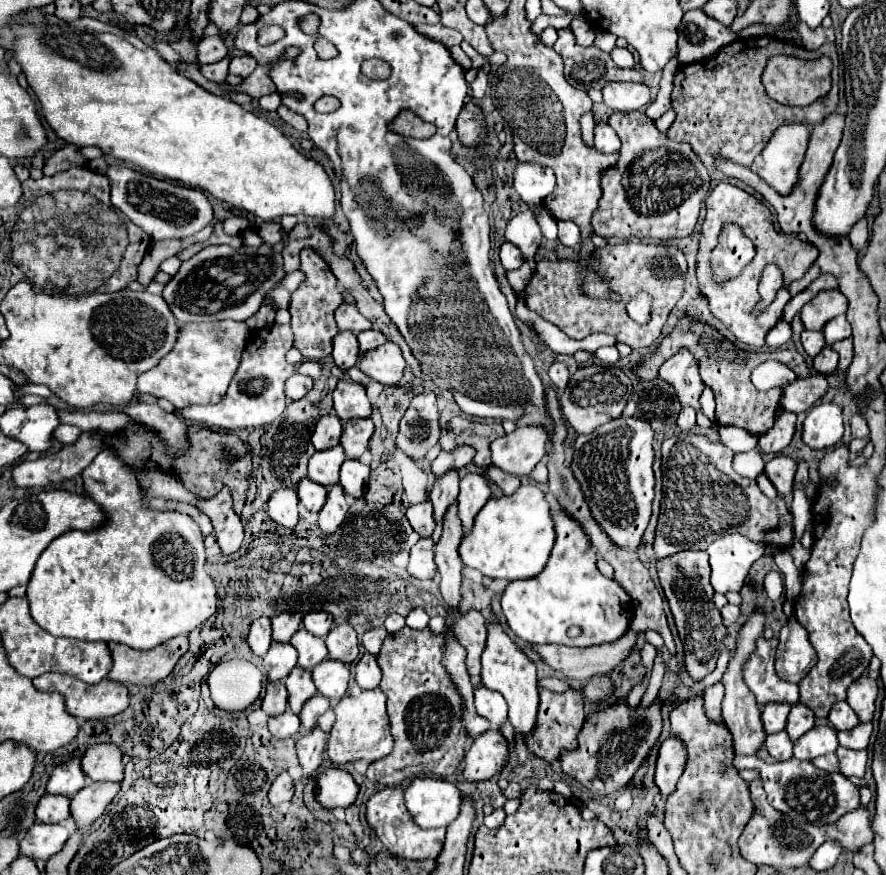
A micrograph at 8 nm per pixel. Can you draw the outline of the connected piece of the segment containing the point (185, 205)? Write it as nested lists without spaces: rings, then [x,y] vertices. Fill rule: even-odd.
[[[121,164],[109,166],[105,170],[105,176],[111,182],[113,206],[119,208],[133,224],[143,228],[153,240],[187,238],[203,230],[213,220],[213,208],[207,196],[197,188],[187,188],[167,180],[157,180],[153,176],[145,176]]]

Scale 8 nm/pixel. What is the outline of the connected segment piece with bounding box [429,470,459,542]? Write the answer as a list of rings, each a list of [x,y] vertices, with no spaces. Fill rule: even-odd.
[[[447,470],[443,476],[435,478],[433,486],[431,486],[431,492],[429,492],[429,498],[433,502],[433,508],[435,508],[435,520],[437,520],[437,528],[433,532],[433,540],[437,542],[439,536],[441,536],[441,516],[445,514],[447,506],[455,502],[457,498],[457,492],[459,492],[459,472],[457,470]]]

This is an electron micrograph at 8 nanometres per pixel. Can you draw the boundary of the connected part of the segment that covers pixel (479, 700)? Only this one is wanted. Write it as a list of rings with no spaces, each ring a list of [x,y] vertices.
[[[485,686],[475,688],[475,708],[481,716],[491,722],[491,728],[497,730],[507,718],[507,704],[499,692],[493,692]]]

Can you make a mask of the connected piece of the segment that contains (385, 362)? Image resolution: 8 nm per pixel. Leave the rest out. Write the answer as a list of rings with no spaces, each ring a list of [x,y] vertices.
[[[387,342],[359,358],[359,370],[381,384],[397,384],[405,368],[405,358],[397,344]]]

